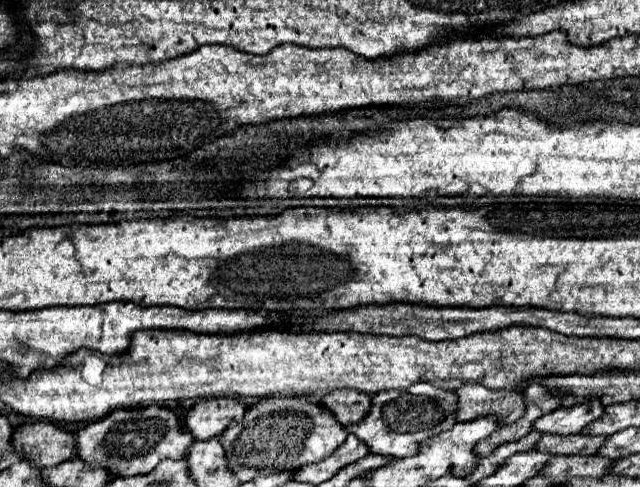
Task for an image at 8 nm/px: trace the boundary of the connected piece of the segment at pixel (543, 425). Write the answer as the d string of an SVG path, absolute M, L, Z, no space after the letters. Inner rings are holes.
M598 397L574 405L574 407L560 407L544 417L540 417L534 425L536 431L542 433L580 433L584 427L588 427L592 421L600 419L604 415L604 405Z

